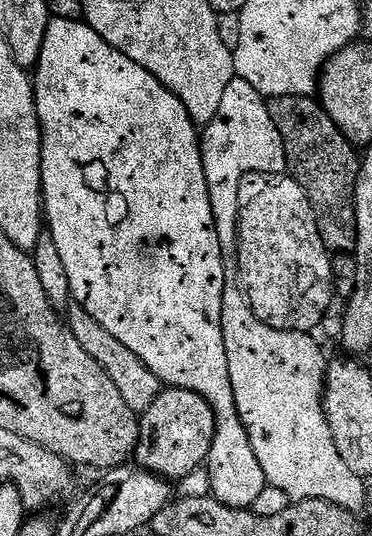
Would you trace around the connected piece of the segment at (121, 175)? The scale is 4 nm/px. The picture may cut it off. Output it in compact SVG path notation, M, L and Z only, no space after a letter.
M49 19L46 38L42 42L42 54L34 69L34 87L36 90L36 109L40 119L42 134L42 190L44 191L44 218L47 231L58 246L58 254L62 254L62 262L66 265L66 274L70 277L70 290L75 303L82 305L93 318L97 319L122 346L134 350L142 362L160 379L161 385L169 388L181 388L198 394L214 410L216 415L216 433L212 449L206 461L206 467L212 482L211 495L226 506L235 508L251 508L254 498L262 494L266 486L262 465L258 462L258 454L254 454L254 446L250 446L250 438L246 426L242 426L242 418L238 414L238 406L234 402L234 386L230 386L230 366L226 362L226 342L222 334L222 298L224 297L224 264L226 258L222 254L222 246L218 238L218 230L214 226L214 214L210 206L210 190L206 186L206 170L202 158L201 133L197 124L192 121L186 106L154 74L150 74L138 62L130 62L126 54L114 50L106 38L102 38L83 19L59 20Z

